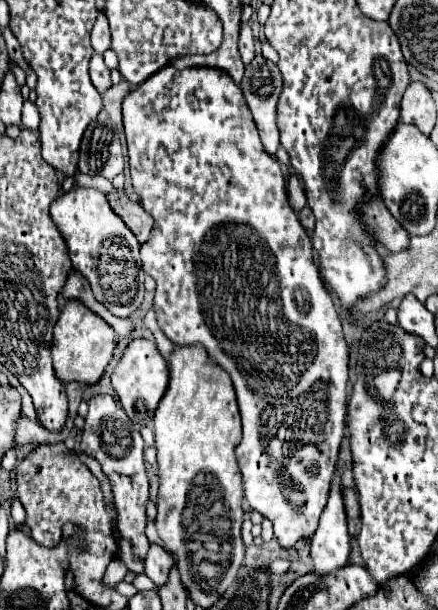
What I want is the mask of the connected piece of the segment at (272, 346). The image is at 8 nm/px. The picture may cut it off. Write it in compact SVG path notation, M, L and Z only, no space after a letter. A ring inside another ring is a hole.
M164 66L148 80L130 90L122 100L122 122L128 144L128 162L134 190L140 198L140 204L154 218L154 228L148 242L140 248L140 260L146 274L156 280L154 294L154 312L160 330L168 340L178 346L202 344L208 352L210 362L218 364L232 380L236 390L238 408L242 414L242 442L236 446L236 460L244 476L244 498L246 504L260 512L274 524L274 536L282 548L292 548L298 540L312 536L318 518L326 506L330 484L334 478L334 466L340 452L340 442L346 426L346 382L348 382L348 344L342 334L342 324L332 302L332 296L312 260L312 240L302 228L296 212L288 204L288 190L282 168L276 158L272 158L260 142L258 128L250 116L250 108L242 96L240 86L218 68L184 68L176 70L174 66Z

